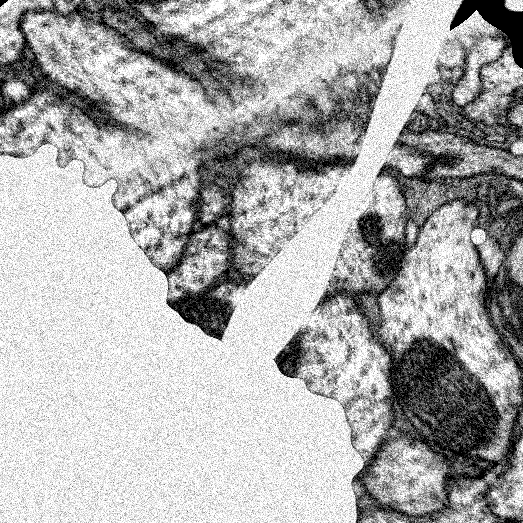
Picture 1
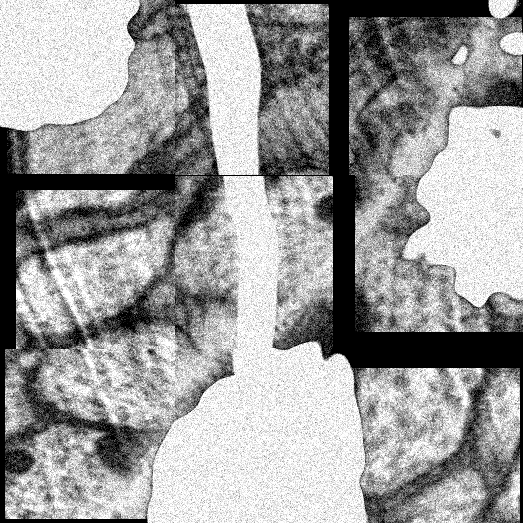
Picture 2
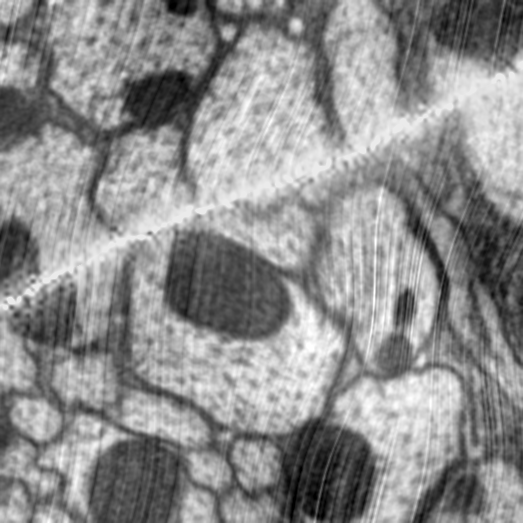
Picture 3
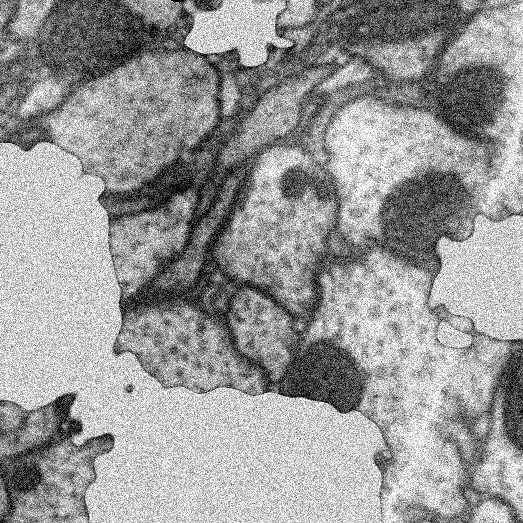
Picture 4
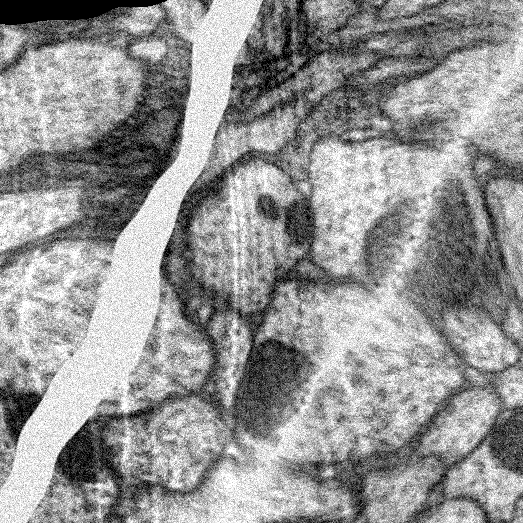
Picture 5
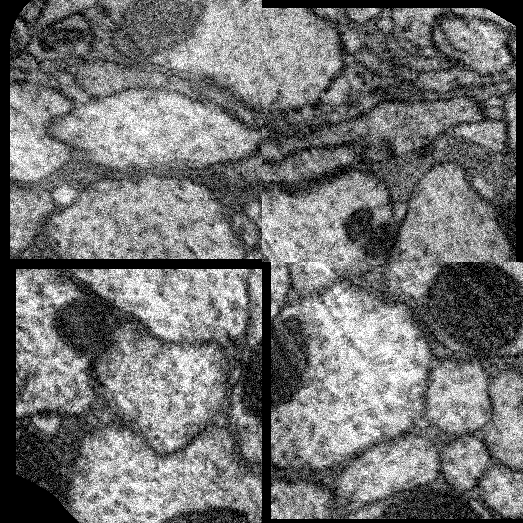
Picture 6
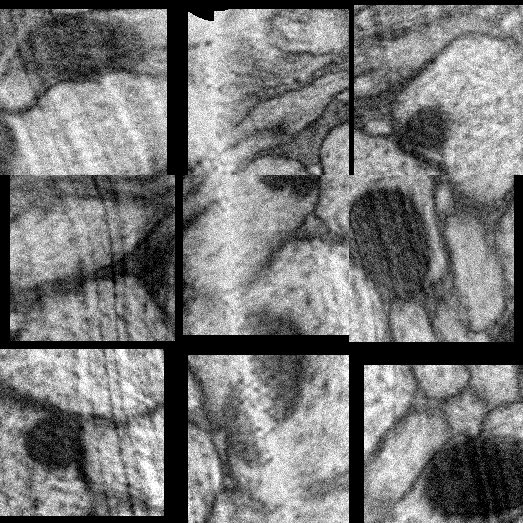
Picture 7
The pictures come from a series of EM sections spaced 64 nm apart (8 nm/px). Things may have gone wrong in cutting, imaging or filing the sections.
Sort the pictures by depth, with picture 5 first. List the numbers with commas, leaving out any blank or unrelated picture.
5, 3, 1, 7, 6, 2, 4

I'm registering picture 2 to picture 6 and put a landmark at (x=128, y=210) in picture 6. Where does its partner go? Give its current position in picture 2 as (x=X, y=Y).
(x=91, y=351)

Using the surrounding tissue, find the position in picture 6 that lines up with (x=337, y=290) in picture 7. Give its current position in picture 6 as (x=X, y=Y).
(x=353, y=343)

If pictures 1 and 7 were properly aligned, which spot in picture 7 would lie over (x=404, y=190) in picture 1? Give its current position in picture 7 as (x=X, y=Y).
(x=283, y=155)

